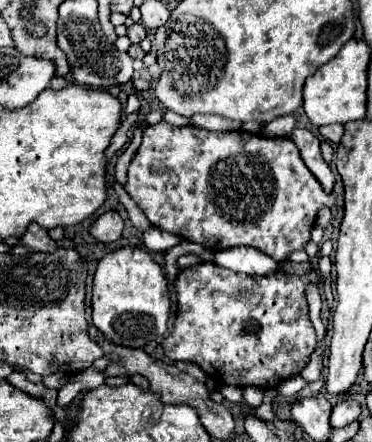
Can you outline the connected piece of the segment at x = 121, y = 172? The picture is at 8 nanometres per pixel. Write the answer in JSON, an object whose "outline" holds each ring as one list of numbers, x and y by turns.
{"outline":[[137,128,137,130,135,130,135,136,133,136,129,148,127,148,127,150,119,156,119,160,117,160,115,180,117,180,121,186,125,186,125,182,127,182,127,168,129,168,129,162,131,162,131,158,135,156,135,152,137,152,137,148,139,148,139,144,141,144,141,132,143,132,143,128]]}

